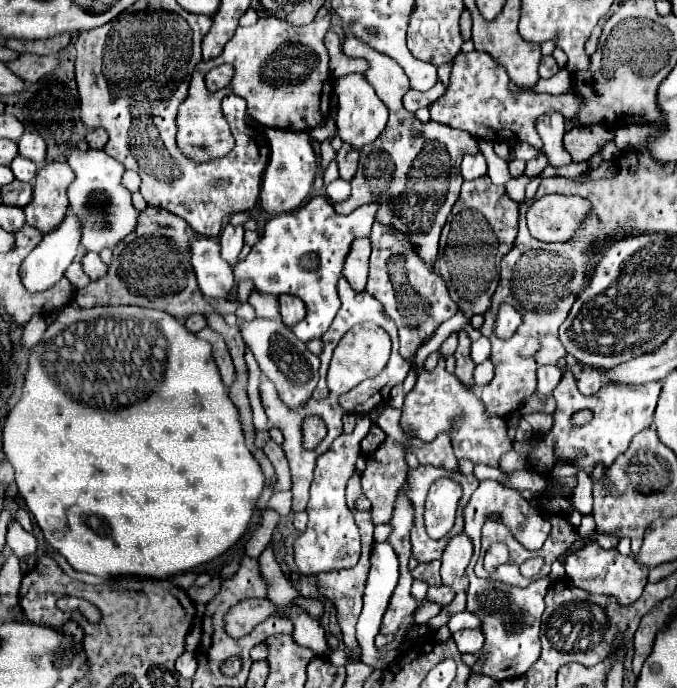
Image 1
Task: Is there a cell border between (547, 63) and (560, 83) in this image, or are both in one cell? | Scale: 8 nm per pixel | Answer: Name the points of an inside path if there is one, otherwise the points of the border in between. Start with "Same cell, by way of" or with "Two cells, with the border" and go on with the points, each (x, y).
Two cells, with the border (541, 78), (545, 80), (549, 79), (550, 77), (553, 77), (559, 71), (559, 69)

